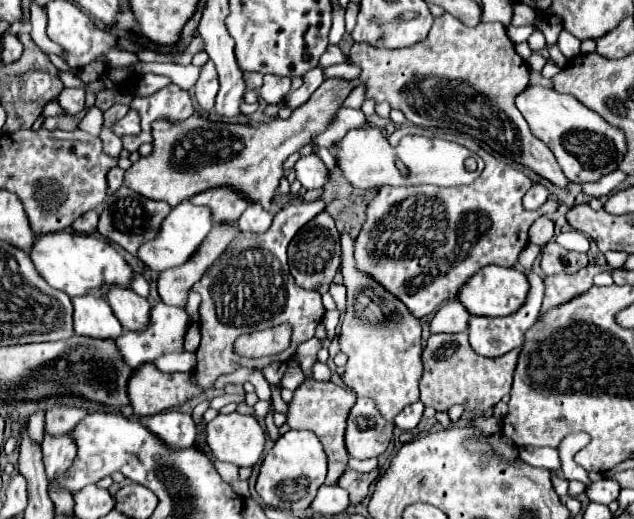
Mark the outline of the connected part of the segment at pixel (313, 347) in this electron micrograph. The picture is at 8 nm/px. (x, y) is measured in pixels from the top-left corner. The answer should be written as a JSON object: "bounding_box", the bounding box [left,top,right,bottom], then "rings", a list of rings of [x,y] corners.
{"bounding_box":[286,338,357,484],"rings":[[[311,338],[311,340],[299,344],[299,348],[297,348],[297,358],[301,362],[301,370],[305,372],[305,380],[293,392],[293,398],[289,402],[289,416],[287,416],[286,423],[291,428],[311,430],[319,436],[319,440],[325,446],[327,458],[329,458],[329,472],[327,472],[325,484],[337,484],[337,480],[345,472],[347,460],[349,460],[345,440],[343,440],[343,432],[345,432],[345,426],[347,426],[347,412],[351,412],[357,396],[351,390],[347,390],[345,386],[339,386],[339,384],[334,384],[331,381],[317,382],[313,378],[313,364],[317,362],[319,350],[321,350],[321,342],[317,338]]]}

